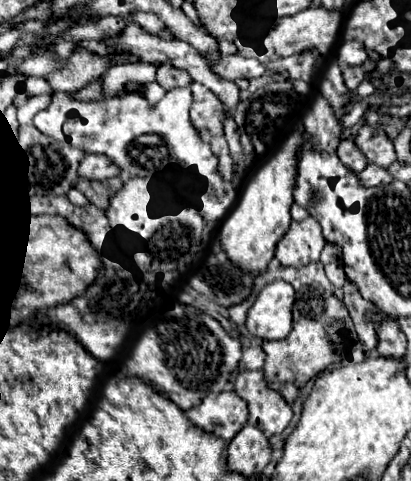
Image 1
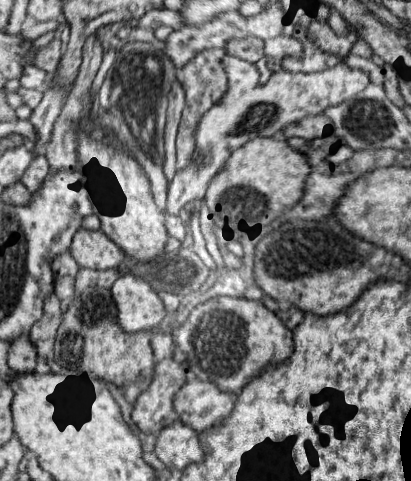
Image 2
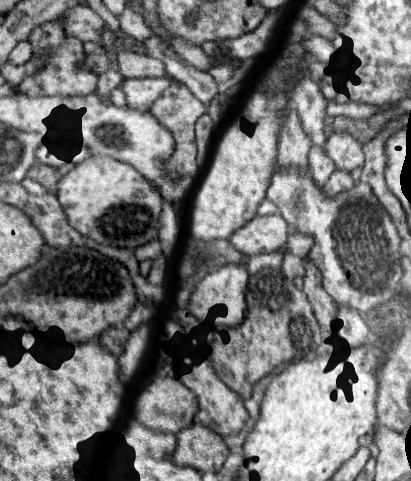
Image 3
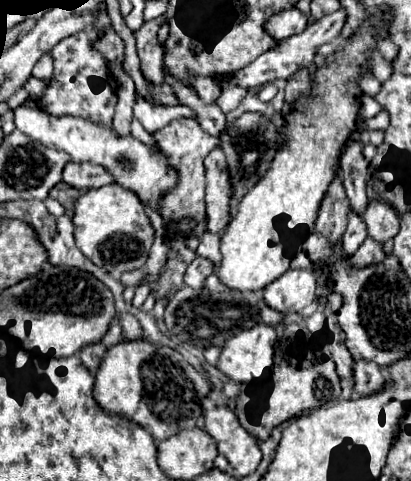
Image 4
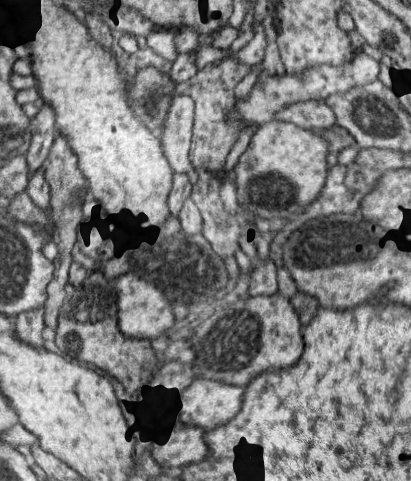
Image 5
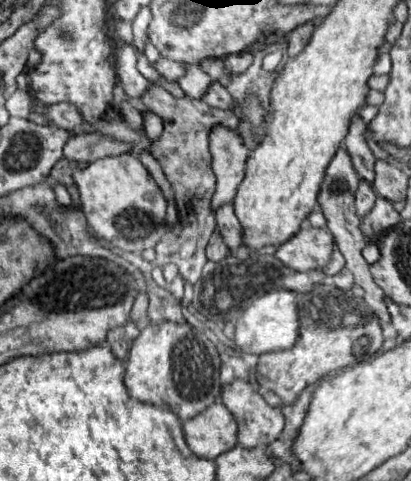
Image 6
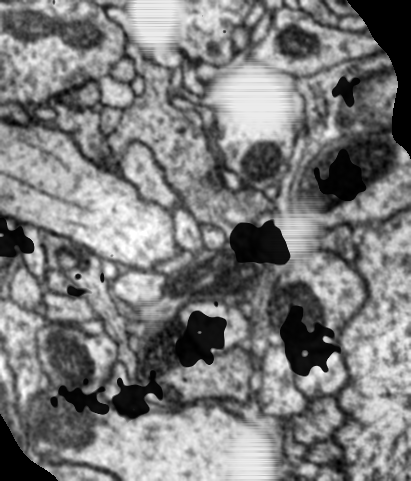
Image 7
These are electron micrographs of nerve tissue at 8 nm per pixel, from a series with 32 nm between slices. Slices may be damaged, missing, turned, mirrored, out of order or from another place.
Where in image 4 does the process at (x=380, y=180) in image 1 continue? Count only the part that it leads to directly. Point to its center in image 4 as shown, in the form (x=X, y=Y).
(x=369, y=253)

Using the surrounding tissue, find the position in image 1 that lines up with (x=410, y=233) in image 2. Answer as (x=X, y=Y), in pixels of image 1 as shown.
(x=27, y=290)

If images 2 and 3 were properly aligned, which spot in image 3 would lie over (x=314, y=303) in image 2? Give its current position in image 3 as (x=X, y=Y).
(x=86, y=328)

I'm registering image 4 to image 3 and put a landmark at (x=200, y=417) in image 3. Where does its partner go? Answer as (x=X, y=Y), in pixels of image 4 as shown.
(x=219, y=462)

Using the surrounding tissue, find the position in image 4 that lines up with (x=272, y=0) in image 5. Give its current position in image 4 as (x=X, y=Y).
(x=120, y=57)

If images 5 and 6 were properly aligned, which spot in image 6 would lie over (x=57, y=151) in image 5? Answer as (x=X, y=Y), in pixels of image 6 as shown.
(x=344, y=159)

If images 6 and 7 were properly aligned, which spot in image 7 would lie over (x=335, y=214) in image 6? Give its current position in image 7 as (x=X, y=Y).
(x=92, y=276)

